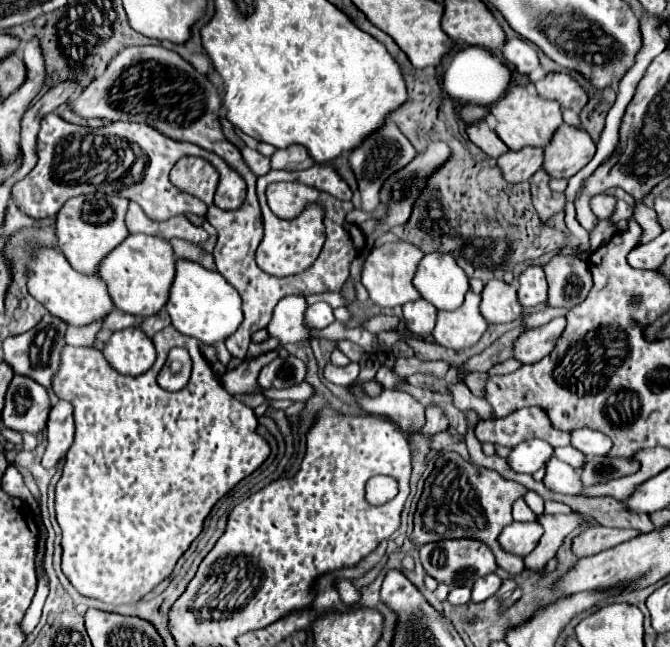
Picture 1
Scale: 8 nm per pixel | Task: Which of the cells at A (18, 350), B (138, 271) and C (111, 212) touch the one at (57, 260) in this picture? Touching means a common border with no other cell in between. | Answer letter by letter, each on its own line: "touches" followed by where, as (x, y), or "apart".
A: touches (58, 318)
B: touches (107, 290)
C: touches (72, 266)

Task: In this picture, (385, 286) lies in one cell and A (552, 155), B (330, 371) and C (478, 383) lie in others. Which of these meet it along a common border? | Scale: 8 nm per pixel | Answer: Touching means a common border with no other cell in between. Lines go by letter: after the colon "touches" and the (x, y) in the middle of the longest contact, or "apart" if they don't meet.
A: apart
B: apart
C: apart

